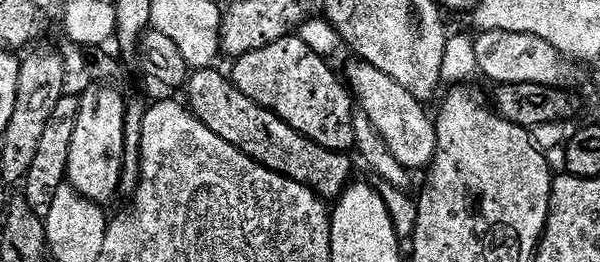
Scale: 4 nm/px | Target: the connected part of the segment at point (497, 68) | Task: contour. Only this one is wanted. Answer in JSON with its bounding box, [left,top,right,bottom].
[473,31,570,87]

